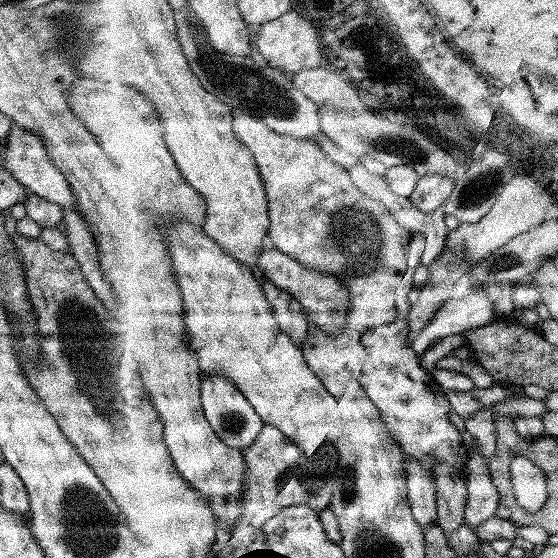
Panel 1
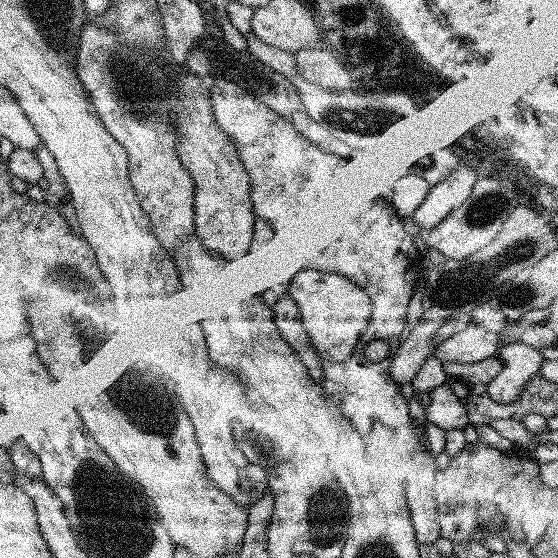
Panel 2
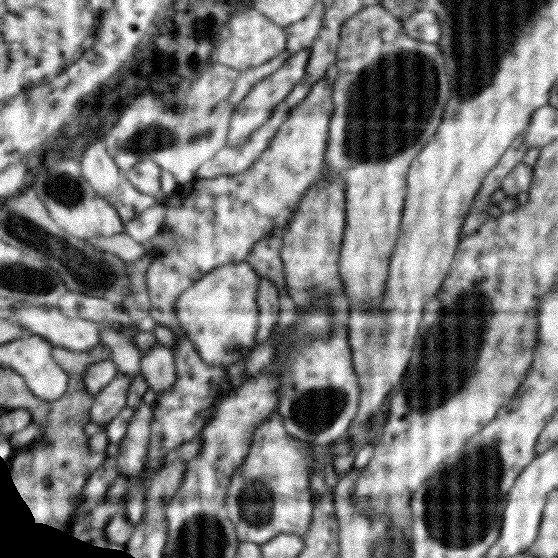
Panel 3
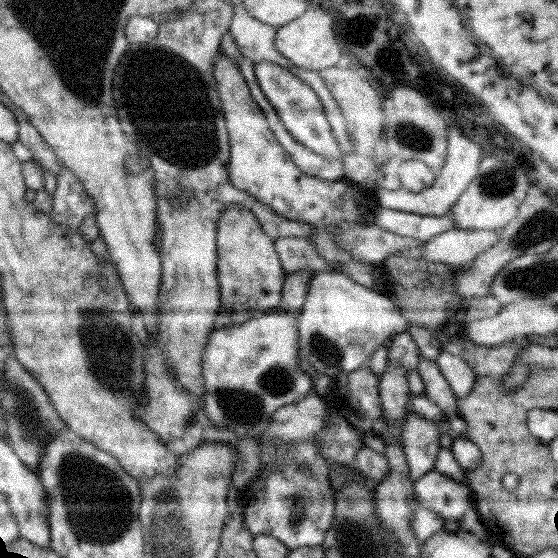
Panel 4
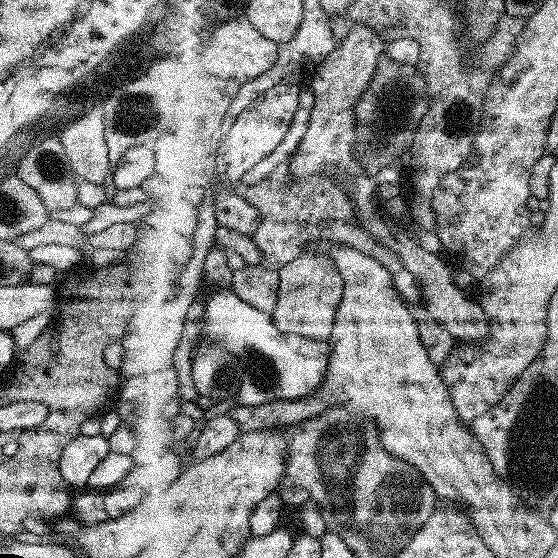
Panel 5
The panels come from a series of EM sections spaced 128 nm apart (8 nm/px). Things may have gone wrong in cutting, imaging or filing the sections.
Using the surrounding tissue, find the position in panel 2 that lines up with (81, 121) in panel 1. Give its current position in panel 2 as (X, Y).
(65, 75)

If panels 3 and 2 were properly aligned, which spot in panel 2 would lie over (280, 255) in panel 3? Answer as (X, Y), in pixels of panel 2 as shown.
(256, 235)

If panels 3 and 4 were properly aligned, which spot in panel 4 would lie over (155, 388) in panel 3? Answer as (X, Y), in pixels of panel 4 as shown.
(402, 388)

